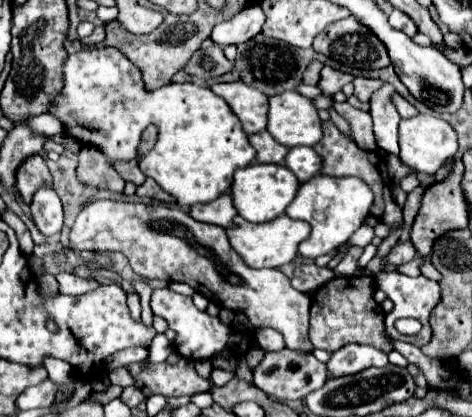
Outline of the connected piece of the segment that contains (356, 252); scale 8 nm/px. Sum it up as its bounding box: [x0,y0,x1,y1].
[335,246,363,276]

